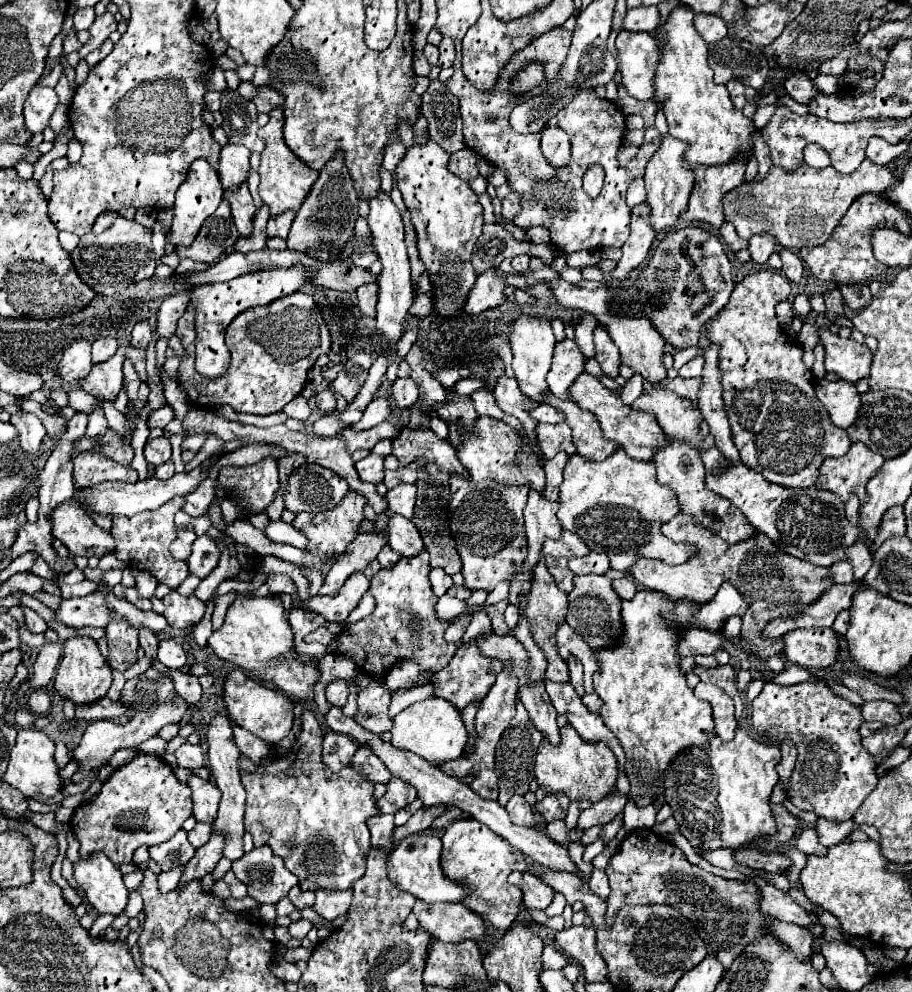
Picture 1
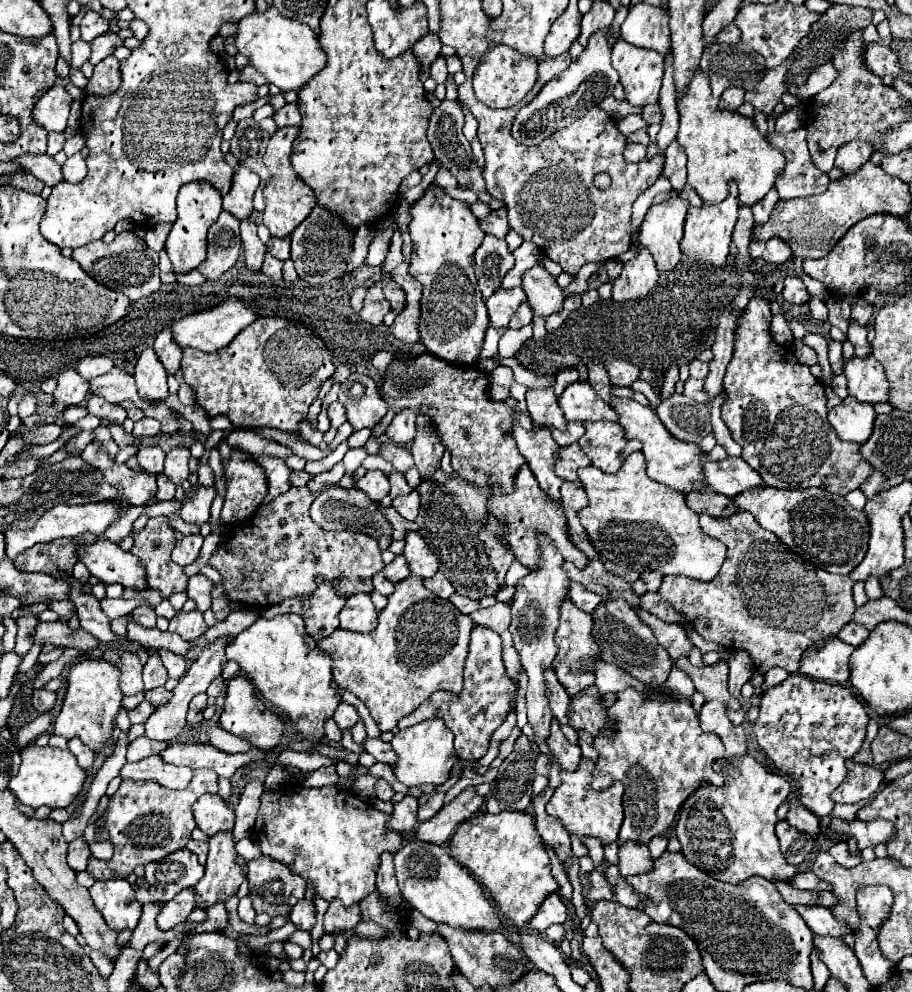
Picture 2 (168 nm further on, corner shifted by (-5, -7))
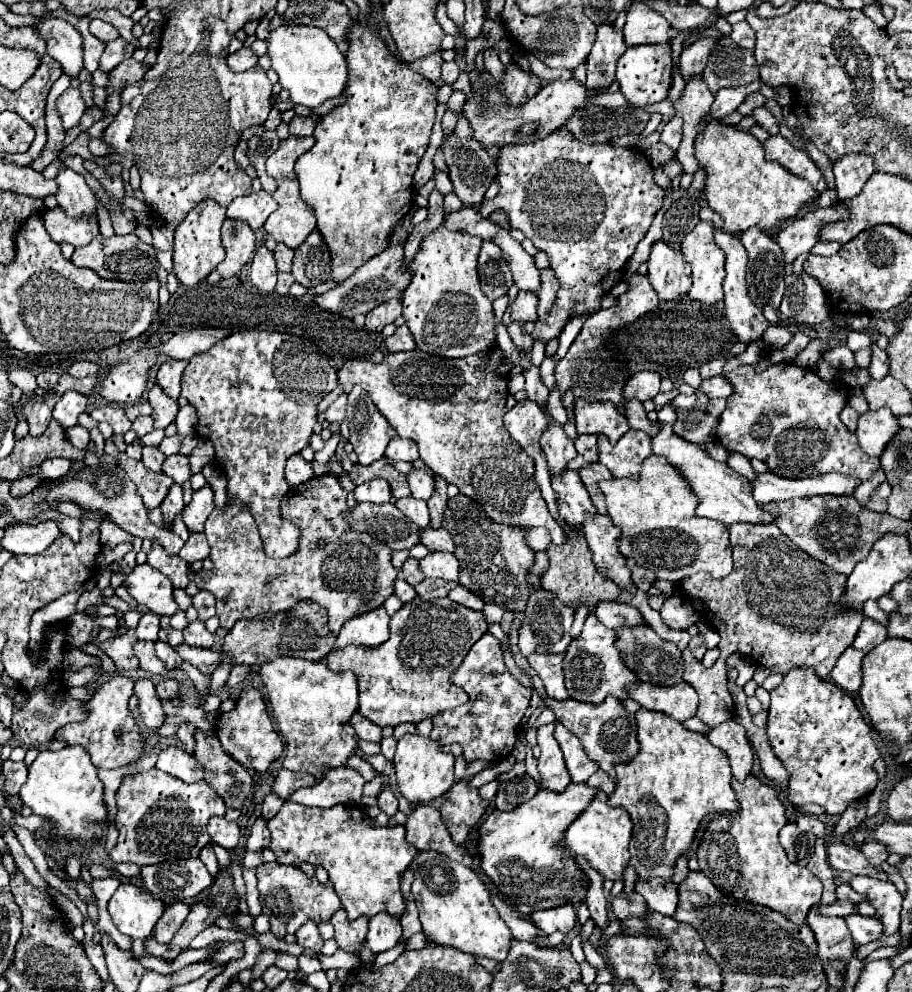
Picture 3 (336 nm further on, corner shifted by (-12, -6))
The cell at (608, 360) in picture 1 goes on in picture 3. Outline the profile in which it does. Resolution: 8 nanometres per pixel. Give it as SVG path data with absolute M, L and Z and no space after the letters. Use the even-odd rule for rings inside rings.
M649 370L637 372L627 378L627 382L623 386L623 396L645 402L645 400L653 398L655 394L659 394L659 380L661 380L661 376L657 372L649 372Z

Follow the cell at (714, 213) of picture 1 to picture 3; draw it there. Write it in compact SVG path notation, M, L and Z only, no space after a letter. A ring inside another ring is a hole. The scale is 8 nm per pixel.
M699 222L681 244L681 252L691 262L693 284L689 296L705 304L715 304L723 298L725 252L715 242L713 222Z

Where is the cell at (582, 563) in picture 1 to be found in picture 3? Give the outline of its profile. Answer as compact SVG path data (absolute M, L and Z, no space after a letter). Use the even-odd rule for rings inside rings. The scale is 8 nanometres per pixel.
M627 562L629 564L629 568L631 568L631 576L633 576L633 584L639 588L639 590L643 590L643 592L647 592L649 588L651 588L651 584L653 584L653 580L655 580L655 572L651 572L651 570L647 570L647 568L641 568L641 566L637 566L635 562Z

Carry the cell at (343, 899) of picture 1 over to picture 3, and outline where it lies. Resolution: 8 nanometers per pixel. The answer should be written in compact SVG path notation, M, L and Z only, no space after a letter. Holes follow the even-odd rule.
M341 908L331 916L331 924L335 928L335 942L339 944L339 948L343 948L347 952L359 952L361 950L361 942L367 936L369 916L349 920L345 910Z

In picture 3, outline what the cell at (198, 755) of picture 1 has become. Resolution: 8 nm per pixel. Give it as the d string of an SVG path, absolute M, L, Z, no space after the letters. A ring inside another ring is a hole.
M169 746L159 752L157 768L189 784L203 780L205 776L205 768L197 760L197 756L193 752L185 752L183 748L175 748L175 746Z

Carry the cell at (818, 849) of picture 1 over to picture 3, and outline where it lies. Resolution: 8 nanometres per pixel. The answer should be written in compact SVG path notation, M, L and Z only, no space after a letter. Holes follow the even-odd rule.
M865 842L865 844L861 844L859 850L863 852L863 856L865 856L865 858L871 862L871 866L875 866L875 868L879 868L879 866L887 860L887 856L889 856L887 848L885 848L883 844L879 844L879 842Z

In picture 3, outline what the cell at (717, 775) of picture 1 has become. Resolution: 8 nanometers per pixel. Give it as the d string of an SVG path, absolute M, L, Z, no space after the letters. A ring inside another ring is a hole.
M753 774L743 782L733 778L731 784L737 792L739 810L713 814L707 822L697 848L701 872L707 874L725 894L779 910L793 922L803 924L811 906L821 900L821 882L805 866L793 866L779 844L779 830L787 824L785 804L779 800L779 792Z

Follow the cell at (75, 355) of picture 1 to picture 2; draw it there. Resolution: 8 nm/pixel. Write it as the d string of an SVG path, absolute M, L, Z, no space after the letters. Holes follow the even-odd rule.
M68 369L58 375L58 385L56 391L52 393L54 397L54 407L58 413L64 413L72 405L80 405L88 393L88 381L84 381L76 369Z

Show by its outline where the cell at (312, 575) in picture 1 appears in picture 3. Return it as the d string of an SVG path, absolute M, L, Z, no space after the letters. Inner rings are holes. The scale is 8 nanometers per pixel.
M325 474L319 478L311 478L289 490L281 502L281 516L295 524L301 532L299 548L287 558L271 558L263 550L263 542L257 530L253 516L249 514L243 502L227 502L223 510L215 510L209 514L205 522L205 536L211 546L209 558L213 560L215 568L211 572L197 572L195 582L199 590L209 590L217 598L217 618L221 626L231 630L231 626L241 618L255 618L265 612L281 612L293 608L303 598L319 602L329 612L329 626L333 634L339 634L345 620L355 614L363 614L367 610L379 608L391 590L391 582L397 578L397 570L391 564L391 548L383 546L383 542L373 540L369 534L355 532L345 518L343 512L348 510L348 493L339 483L335 474Z

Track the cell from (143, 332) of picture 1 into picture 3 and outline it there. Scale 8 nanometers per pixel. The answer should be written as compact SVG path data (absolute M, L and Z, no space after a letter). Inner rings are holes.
M155 382L151 386L151 390L147 392L147 400L153 408L153 418L155 418L155 426L165 430L173 420L175 420L175 414L177 414L177 400L169 398L163 388Z

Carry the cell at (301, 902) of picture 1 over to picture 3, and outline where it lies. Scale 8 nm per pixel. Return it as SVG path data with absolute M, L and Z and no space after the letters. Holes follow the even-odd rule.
M307 920L299 930L297 930L297 944L303 946L307 952L313 952L313 954L319 954L321 948L323 948L323 938L319 936L319 930L317 930L317 924L313 920Z

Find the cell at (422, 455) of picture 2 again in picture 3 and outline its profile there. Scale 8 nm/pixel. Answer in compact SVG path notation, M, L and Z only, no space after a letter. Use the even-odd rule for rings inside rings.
M433 474L433 480L435 480L435 492L433 496L427 500L427 506L429 506L429 512L431 512L431 528L439 528L439 522L441 522L441 516L443 516L443 506L447 504L447 482L445 478Z

